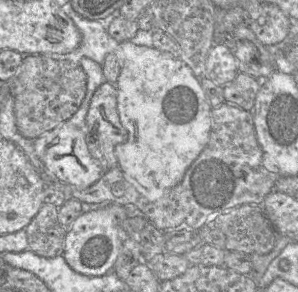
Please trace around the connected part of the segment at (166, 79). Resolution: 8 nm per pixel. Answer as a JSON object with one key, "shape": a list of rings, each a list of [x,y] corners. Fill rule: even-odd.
{"shape":[[[132,41],[119,43],[115,53],[122,60],[122,70],[116,83],[117,109],[121,124],[128,132],[126,142],[115,147],[117,164],[142,196],[156,201],[182,180],[207,145],[212,107],[199,80],[179,57]]]}

